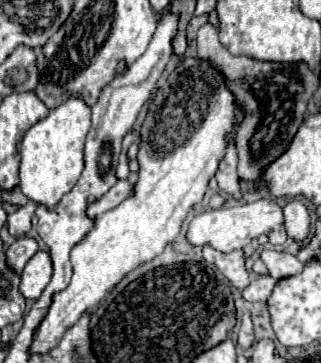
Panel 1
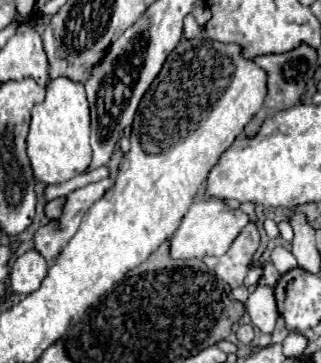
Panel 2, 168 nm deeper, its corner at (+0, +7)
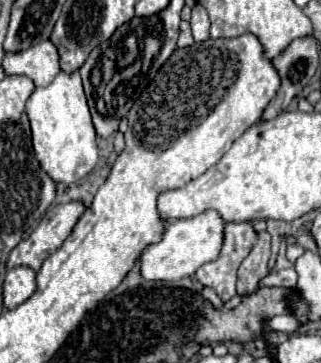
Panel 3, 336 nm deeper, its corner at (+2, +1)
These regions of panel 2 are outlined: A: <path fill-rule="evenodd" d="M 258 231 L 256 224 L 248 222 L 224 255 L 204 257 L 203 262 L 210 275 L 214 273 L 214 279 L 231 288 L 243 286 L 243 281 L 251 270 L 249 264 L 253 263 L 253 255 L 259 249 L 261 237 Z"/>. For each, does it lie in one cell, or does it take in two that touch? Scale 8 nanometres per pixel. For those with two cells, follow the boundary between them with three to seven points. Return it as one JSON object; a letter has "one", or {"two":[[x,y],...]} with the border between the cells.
{"A":"one"}

